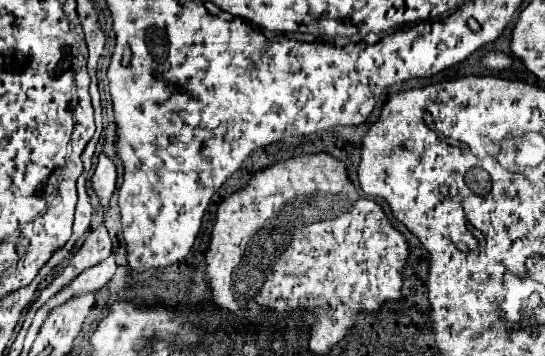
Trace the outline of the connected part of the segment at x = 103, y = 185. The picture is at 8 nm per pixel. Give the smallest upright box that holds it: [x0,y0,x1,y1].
[91,152,117,208]

